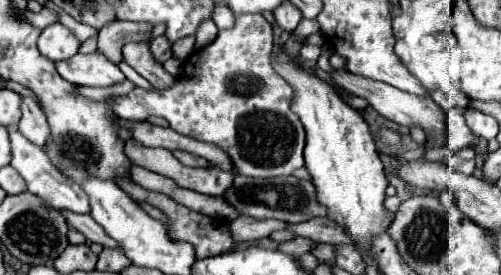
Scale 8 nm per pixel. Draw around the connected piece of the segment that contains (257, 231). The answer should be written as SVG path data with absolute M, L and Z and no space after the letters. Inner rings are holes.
M237 217L229 223L229 231L231 231L231 237L235 239L235 243L243 243L243 241L249 241L249 239L263 239L263 237L269 237L271 231L277 231L277 229L285 229L287 223L281 223L277 219L251 219L251 217Z

